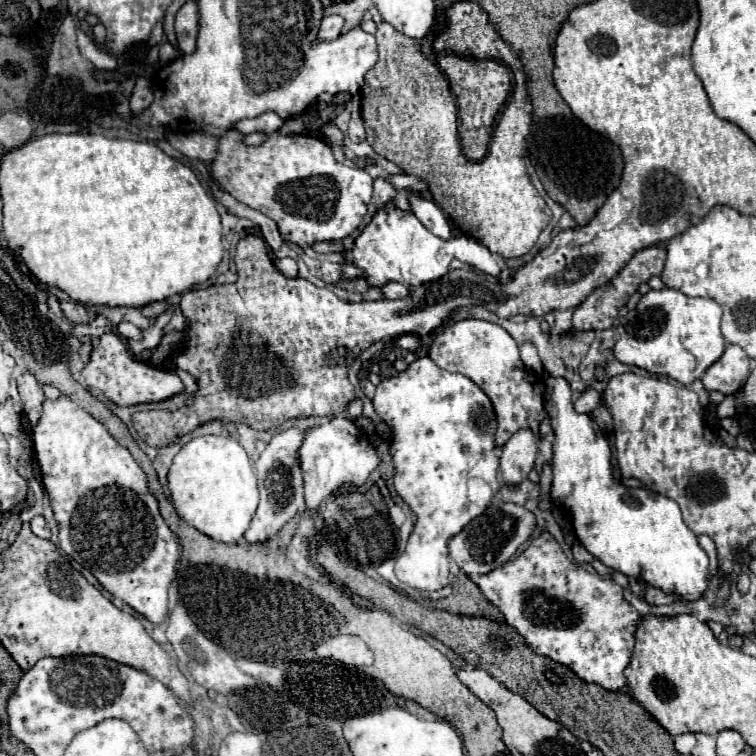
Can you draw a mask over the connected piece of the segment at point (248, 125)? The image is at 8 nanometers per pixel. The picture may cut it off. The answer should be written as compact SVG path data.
M266 111L264 115L258 115L254 119L246 119L246 121L240 121L236 125L238 131L242 131L244 135L248 133L256 133L256 131L262 131L262 133L272 133L272 131L278 131L282 127L284 119L280 119L280 115L276 115L274 111Z

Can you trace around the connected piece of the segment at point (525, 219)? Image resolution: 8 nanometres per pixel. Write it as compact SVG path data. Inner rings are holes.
M458 1L448 11L448 27L438 33L432 44L437 54L437 62L440 59L441 51L452 49L452 53L460 57L472 57L472 59L500 59L504 61L512 75L514 75L514 99L510 99L500 115L500 121L492 135L490 151L480 161L468 161L462 153L460 141L458 141L458 109L456 101L450 95L450 87L440 73L440 69L428 61L422 51L420 43L416 39L406 37L404 33L396 31L390 23L380 23L376 31L378 41L378 53L380 59L372 71L366 73L364 87L362 87L362 119L366 127L366 139L374 147L374 151L388 161L402 167L408 175L424 177L430 181L430 193L434 201L444 209L444 213L462 229L464 235L484 243L492 253L502 255L504 259L520 257L528 253L542 229L550 223L552 211L546 205L546 201L540 197L538 189L530 181L530 167L534 169L527 157L526 135L530 133L530 121L532 121L532 105L526 95L526 77L524 77L523 66L518 55L502 41L502 37L490 27L488 13L478 5L470 1Z

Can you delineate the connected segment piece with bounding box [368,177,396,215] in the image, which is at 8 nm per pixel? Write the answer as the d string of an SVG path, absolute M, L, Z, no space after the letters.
M378 177L374 179L374 193L372 193L372 203L368 205L368 213L372 215L378 207L384 207L388 203L392 203L394 199L394 187L386 177Z

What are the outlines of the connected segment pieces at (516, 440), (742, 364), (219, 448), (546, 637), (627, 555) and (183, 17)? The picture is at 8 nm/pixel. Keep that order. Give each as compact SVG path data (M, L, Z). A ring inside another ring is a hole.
M530 429L516 431L500 453L500 473L504 483L516 485L522 479L526 479L530 469L534 467L536 453L538 453L538 443L534 433Z
M728 345L722 357L704 373L702 383L708 391L720 391L724 395L730 395L746 383L748 375L748 355L738 345Z
M220 435L196 437L178 451L168 471L168 489L178 515L222 543L238 543L244 537L259 503L256 473L248 453L236 439Z
M544 531L532 539L532 543L516 559L496 567L496 571L490 571L488 575L480 575L476 585L484 597L504 613L506 623L526 639L526 645L536 655L550 657L552 661L570 667L586 683L596 683L610 691L618 691L626 685L624 669L630 663L640 613L624 599L622 587L616 581L602 579L600 575L588 573L580 565L572 563L560 549L554 535Z
M546 377L546 391L544 391L544 409L550 419L554 441L552 441L552 487L550 499L552 503L566 507L572 511L574 531L578 541L604 565L612 567L614 571L624 573L626 577L642 579L644 583L658 587L666 593L678 593L684 601L698 599L704 589L708 587L708 555L698 545L696 535L686 527L680 515L680 507L658 493L646 491L642 487L624 487L622 483L612 479L610 471L610 445L604 439L602 429L590 415L576 413L572 399L572 389L568 379L564 377Z
M188 1L186 5L180 7L176 13L176 37L180 43L180 49L184 53L194 53L196 51L196 37L198 37L198 5L194 1Z

